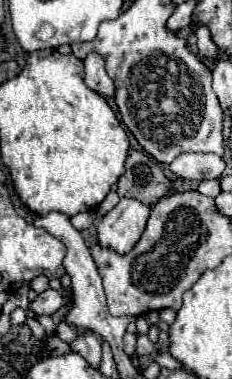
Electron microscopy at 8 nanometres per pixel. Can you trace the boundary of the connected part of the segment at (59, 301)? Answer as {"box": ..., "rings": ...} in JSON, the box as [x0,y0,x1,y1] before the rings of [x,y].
{"box":[30,290,70,316],"rings":[[[46,290],[42,294],[38,294],[38,298],[30,304],[30,310],[34,314],[46,314],[52,316],[56,314],[60,308],[70,304],[70,294],[62,292],[62,290]]]}

